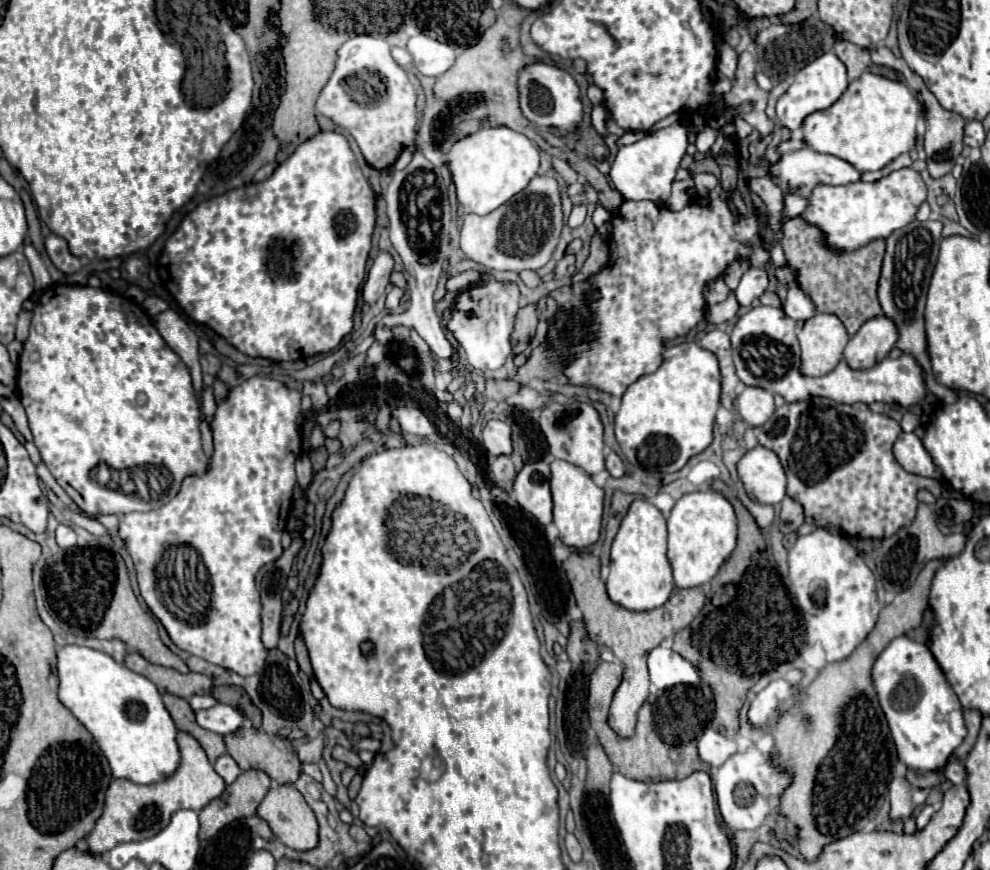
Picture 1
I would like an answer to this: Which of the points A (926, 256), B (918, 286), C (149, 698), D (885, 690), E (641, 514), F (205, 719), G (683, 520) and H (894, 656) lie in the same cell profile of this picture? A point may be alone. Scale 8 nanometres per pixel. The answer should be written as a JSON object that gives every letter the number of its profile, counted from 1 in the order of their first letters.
{"A":1,"B":1,"C":2,"D":3,"E":4,"F":5,"G":6,"H":3}

